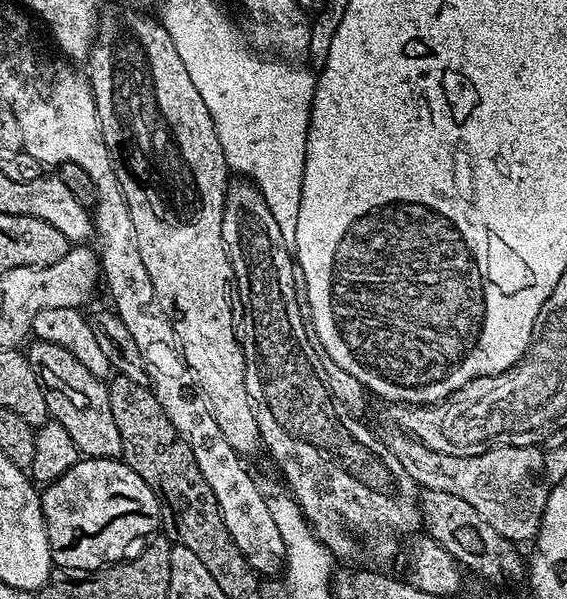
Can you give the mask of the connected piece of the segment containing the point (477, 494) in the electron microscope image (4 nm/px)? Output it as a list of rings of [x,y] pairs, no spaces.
[[[403,433],[397,436],[390,443],[390,449],[417,485],[429,491],[454,493],[454,497],[462,497],[462,501],[478,509],[486,525],[494,525],[494,529],[498,529],[498,533],[511,543],[523,545],[527,539],[528,542],[535,540],[550,490],[544,451],[539,446],[495,447],[478,457],[450,457],[446,453],[426,449],[426,445]]]

